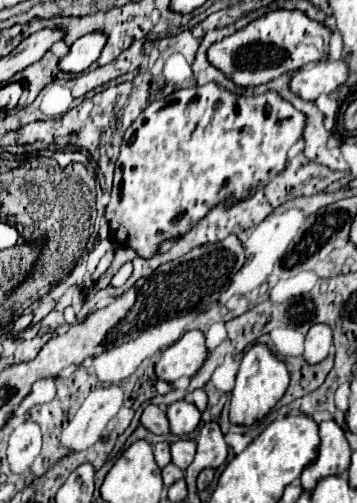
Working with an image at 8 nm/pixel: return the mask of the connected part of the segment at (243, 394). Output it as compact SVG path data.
M266 345L250 347L242 361L236 375L236 385L230 395L230 421L234 425L252 425L254 421L262 419L286 393L288 389L288 369L282 361L278 361Z

